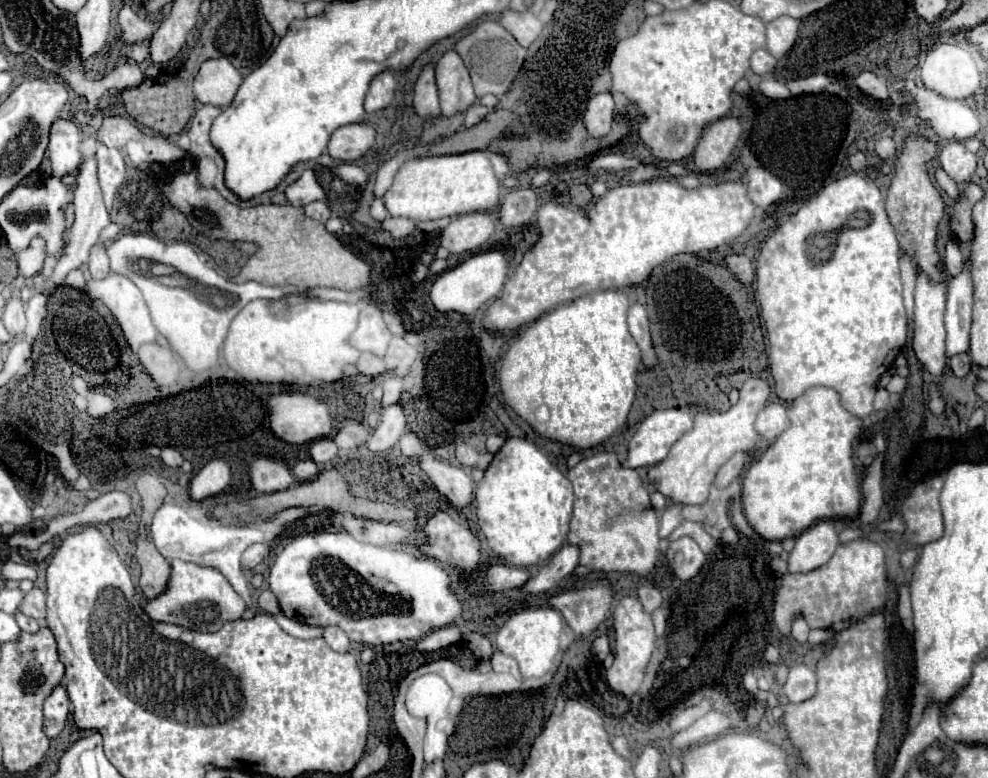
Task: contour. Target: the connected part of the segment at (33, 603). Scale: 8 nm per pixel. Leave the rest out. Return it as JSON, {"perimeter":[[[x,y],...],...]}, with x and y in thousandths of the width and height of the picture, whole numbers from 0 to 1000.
{"perimeter":[[[34,754],[30,762],[26,762],[22,778],[20,778],[20,785],[36,798],[45,798],[45,790],[47,790],[47,765]]]}

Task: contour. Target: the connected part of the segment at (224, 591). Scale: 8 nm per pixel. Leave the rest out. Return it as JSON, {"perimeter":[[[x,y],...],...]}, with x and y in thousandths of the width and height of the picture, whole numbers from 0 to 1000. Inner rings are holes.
{"perimeter":[[[176,719],[170,757],[162,767],[158,767],[154,772],[146,772],[146,785],[156,798],[176,801],[176,803],[184,803],[184,806],[190,806],[190,808],[200,808],[200,811],[215,814],[215,811],[221,811],[229,798],[243,796],[249,785],[249,775],[221,731]],[[206,778],[215,778],[221,785],[196,785],[196,783],[204,783]]]}

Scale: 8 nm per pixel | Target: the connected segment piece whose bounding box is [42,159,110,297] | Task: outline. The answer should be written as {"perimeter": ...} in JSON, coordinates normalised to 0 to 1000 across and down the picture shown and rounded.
{"perimeter":[[[85,204],[81,210],[81,220],[77,225],[77,246],[75,246],[75,271],[77,271],[77,281],[75,281],[75,289],[71,294],[71,305],[69,305],[69,312],[67,312],[67,320],[65,320],[65,328],[63,333],[59,335],[59,341],[55,343],[55,351],[53,356],[47,361],[45,366],[45,379],[51,382],[59,369],[67,366],[67,356],[71,348],[75,346],[83,346],[89,335],[89,323],[95,312],[99,312],[99,305],[101,305],[101,297],[111,287],[111,279],[109,279],[109,271],[105,266],[105,256],[103,256],[103,246],[101,246],[101,235],[99,235],[99,220],[97,220],[97,210],[93,204]]]}

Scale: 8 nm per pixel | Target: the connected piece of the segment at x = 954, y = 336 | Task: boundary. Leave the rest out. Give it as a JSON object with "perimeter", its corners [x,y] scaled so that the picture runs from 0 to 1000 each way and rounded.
{"perimeter":[[[980,338],[976,348],[962,359],[960,364],[960,387],[955,402],[957,418],[957,459],[978,454],[982,441],[982,415],[984,415],[984,361],[980,351]]]}

